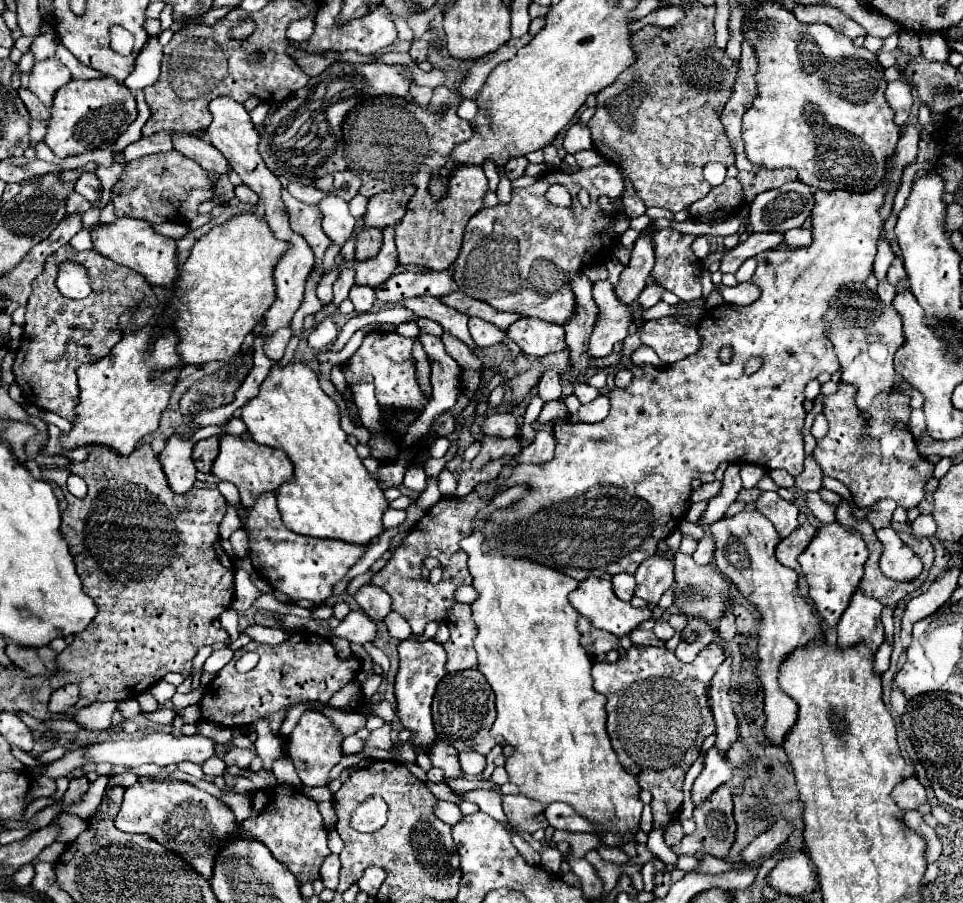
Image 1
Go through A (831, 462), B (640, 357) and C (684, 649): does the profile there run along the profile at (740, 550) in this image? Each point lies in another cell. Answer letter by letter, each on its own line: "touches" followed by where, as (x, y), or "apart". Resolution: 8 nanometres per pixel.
A: apart
B: apart
C: apart

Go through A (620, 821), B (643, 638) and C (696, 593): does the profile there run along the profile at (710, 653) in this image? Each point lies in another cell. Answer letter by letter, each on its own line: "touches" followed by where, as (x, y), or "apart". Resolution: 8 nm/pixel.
A: touches (608, 732)
B: touches (648, 645)
C: apart

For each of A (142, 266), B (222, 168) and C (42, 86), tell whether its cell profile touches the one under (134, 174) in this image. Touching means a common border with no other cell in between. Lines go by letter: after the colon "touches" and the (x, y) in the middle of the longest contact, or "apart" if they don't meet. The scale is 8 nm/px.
A: touches (136, 219)
B: touches (192, 159)
C: apart

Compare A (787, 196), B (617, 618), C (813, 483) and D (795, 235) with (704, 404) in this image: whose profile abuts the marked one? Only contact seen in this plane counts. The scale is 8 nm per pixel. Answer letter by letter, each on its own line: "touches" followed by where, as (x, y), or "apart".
A: touches (813, 203)
B: touches (589, 577)
C: touches (802, 466)
D: touches (812, 235)

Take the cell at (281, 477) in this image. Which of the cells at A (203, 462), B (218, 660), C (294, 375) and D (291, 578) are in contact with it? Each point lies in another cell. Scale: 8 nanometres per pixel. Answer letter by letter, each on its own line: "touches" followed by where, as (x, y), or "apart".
A: touches (217, 454)
B: apart
C: touches (284, 453)
D: touches (259, 496)

